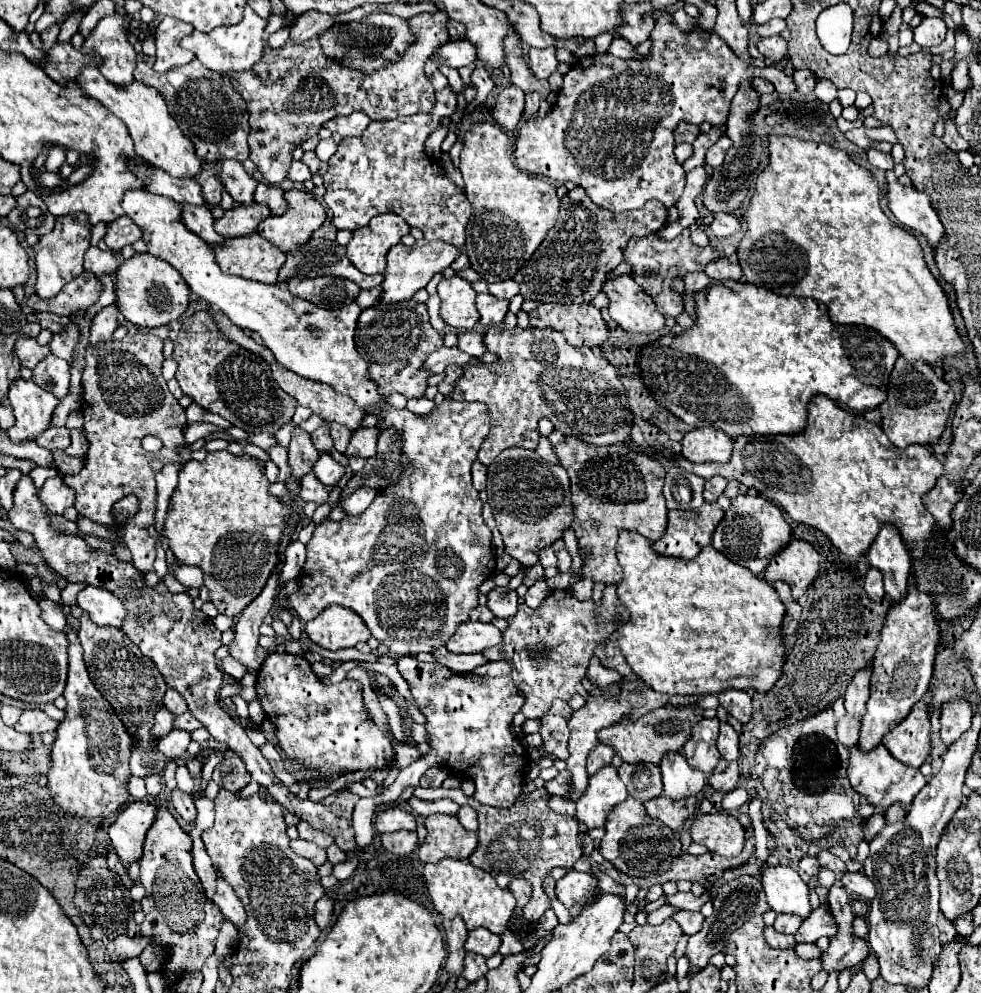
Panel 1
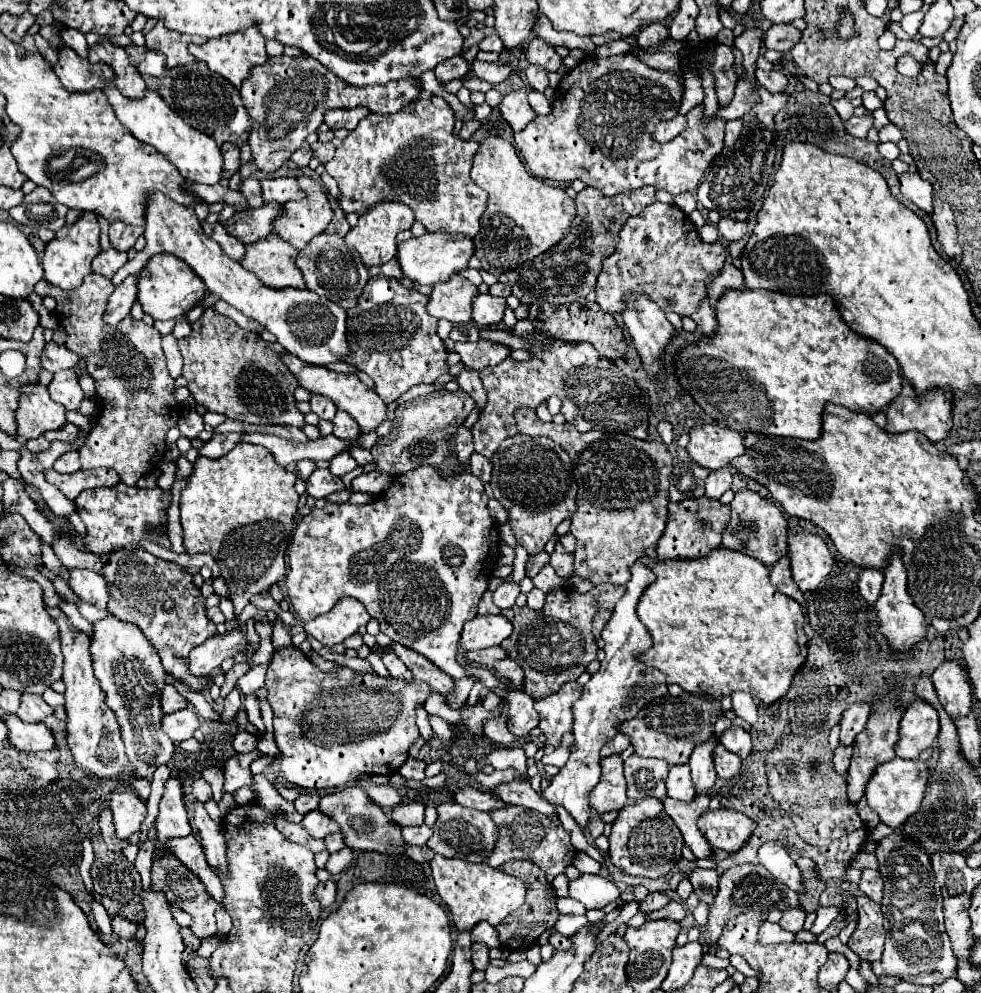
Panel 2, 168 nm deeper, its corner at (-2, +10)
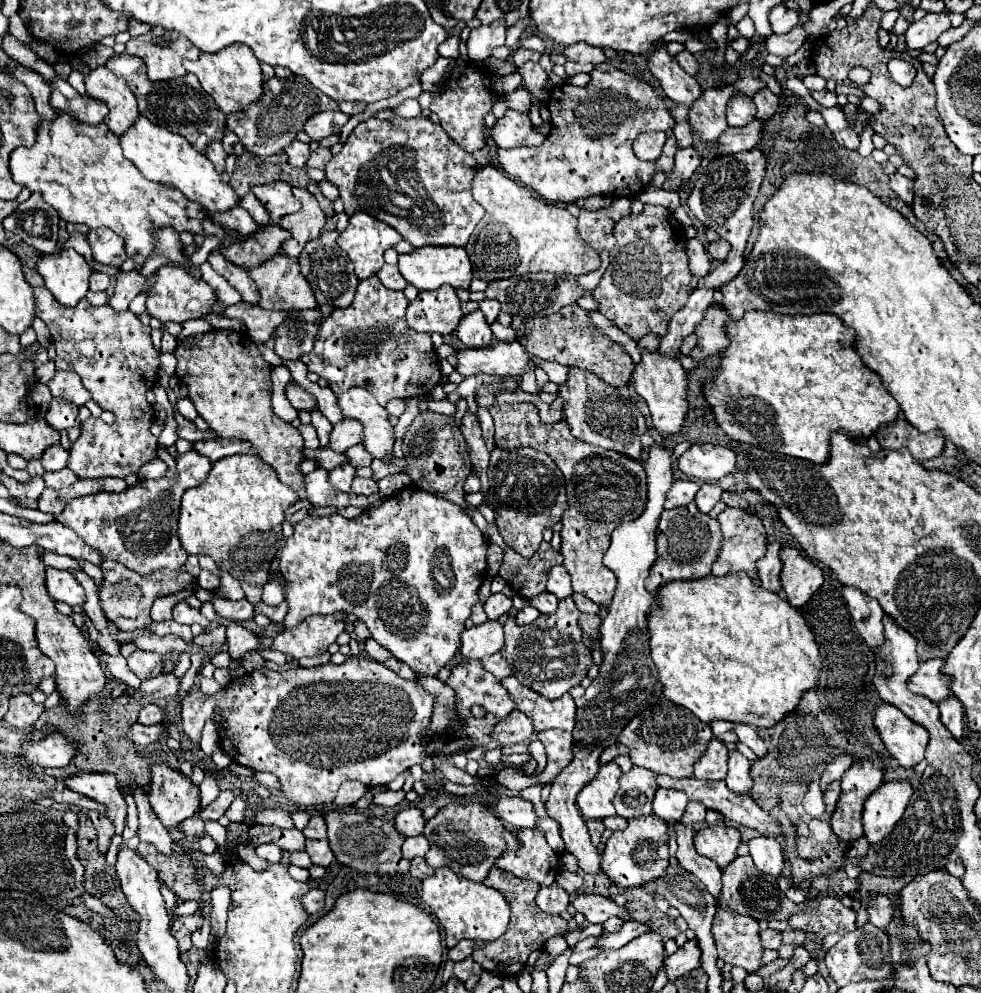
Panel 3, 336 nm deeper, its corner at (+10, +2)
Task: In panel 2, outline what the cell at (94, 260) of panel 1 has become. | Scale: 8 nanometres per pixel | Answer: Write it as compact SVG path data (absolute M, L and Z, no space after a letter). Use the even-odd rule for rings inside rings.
M108 249L108 251L102 251L94 261L92 261L92 271L94 273L100 273L104 277L112 277L124 263L128 261L126 253L120 253L116 249Z

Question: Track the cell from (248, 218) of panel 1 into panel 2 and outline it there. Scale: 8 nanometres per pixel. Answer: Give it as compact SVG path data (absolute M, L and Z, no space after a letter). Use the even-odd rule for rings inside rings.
M266 203L260 209L248 209L244 213L234 215L230 221L226 221L226 231L234 235L244 245L256 243L272 233L276 217L284 215L284 207L280 203Z

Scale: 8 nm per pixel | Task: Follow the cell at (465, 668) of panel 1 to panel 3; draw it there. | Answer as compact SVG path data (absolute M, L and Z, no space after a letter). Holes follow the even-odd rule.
M494 653L494 655L486 657L486 659L482 659L482 665L484 665L492 675L496 675L496 679L502 679L504 675L508 677L508 675L512 673L512 671L510 671L510 665L502 659L500 653Z

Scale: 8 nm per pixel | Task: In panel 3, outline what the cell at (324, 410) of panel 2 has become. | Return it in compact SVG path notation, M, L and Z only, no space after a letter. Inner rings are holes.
M290 381L290 385L286 385L286 397L290 399L292 407L296 407L298 411L308 411L312 413L314 409L318 409L318 403L316 403L316 397L306 393L298 383Z

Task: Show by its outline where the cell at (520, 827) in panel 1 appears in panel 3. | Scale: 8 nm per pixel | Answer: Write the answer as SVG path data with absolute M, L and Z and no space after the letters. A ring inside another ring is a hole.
M530 827L520 829L516 837L520 839L520 847L516 851L504 851L494 865L516 877L532 879L538 885L552 885L560 871L560 861L558 853L546 843L544 833L538 827Z

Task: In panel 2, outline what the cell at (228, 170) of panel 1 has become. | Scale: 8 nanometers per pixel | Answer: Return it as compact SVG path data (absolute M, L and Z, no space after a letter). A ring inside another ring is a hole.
M248 177L242 181L242 195L248 199L250 207L260 207L264 205L264 199L262 199L262 193L260 193L260 183L254 179L254 177Z

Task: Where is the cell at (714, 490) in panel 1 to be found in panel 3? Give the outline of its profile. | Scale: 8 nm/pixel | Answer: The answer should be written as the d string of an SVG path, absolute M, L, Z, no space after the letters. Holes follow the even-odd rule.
M702 483L694 501L696 501L696 505L698 505L698 509L702 513L708 513L720 501L720 495L722 495L722 487L720 485L716 485L716 483Z

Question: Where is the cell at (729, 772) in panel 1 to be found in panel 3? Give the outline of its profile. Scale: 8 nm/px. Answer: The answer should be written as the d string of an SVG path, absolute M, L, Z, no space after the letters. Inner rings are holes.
M716 737L710 741L706 753L694 763L694 777L698 779L724 779L726 777L726 759L728 759L728 749L722 741Z

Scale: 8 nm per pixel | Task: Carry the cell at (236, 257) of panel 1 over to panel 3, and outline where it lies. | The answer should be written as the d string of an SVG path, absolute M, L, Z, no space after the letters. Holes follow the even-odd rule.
M284 253L256 265L248 271L250 279L258 285L260 307L264 309L308 309L318 307L308 281L302 277L296 259Z

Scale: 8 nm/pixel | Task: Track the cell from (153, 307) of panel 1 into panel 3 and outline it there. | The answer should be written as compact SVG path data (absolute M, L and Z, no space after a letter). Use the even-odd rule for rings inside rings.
M162 265L154 273L154 285L150 287L146 299L146 311L150 317L156 317L162 323L168 321L184 323L188 319L204 317L212 309L214 301L216 301L216 291L202 277L196 277L176 265ZM194 301L200 301L200 305L192 305Z

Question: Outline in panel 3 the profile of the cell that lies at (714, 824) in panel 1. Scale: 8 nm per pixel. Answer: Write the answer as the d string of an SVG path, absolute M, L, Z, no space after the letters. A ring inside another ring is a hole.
M718 823L714 827L704 827L694 837L694 847L700 855L712 859L720 869L730 865L736 857L736 849L742 843L742 833L736 827Z

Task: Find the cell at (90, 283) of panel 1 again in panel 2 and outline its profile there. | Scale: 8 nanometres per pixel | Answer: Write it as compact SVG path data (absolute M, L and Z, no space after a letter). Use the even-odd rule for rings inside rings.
M96 273L88 275L74 291L62 291L48 281L40 281L34 291L40 297L56 299L54 315L68 333L66 347L86 359L86 367L96 381L96 395L102 399L100 417L96 417L84 445L78 449L82 469L110 467L126 485L136 485L142 475L162 463L166 431L176 427L182 411L174 399L174 379L166 369L160 331L132 317L122 319L118 325L104 323L102 315L114 285Z

